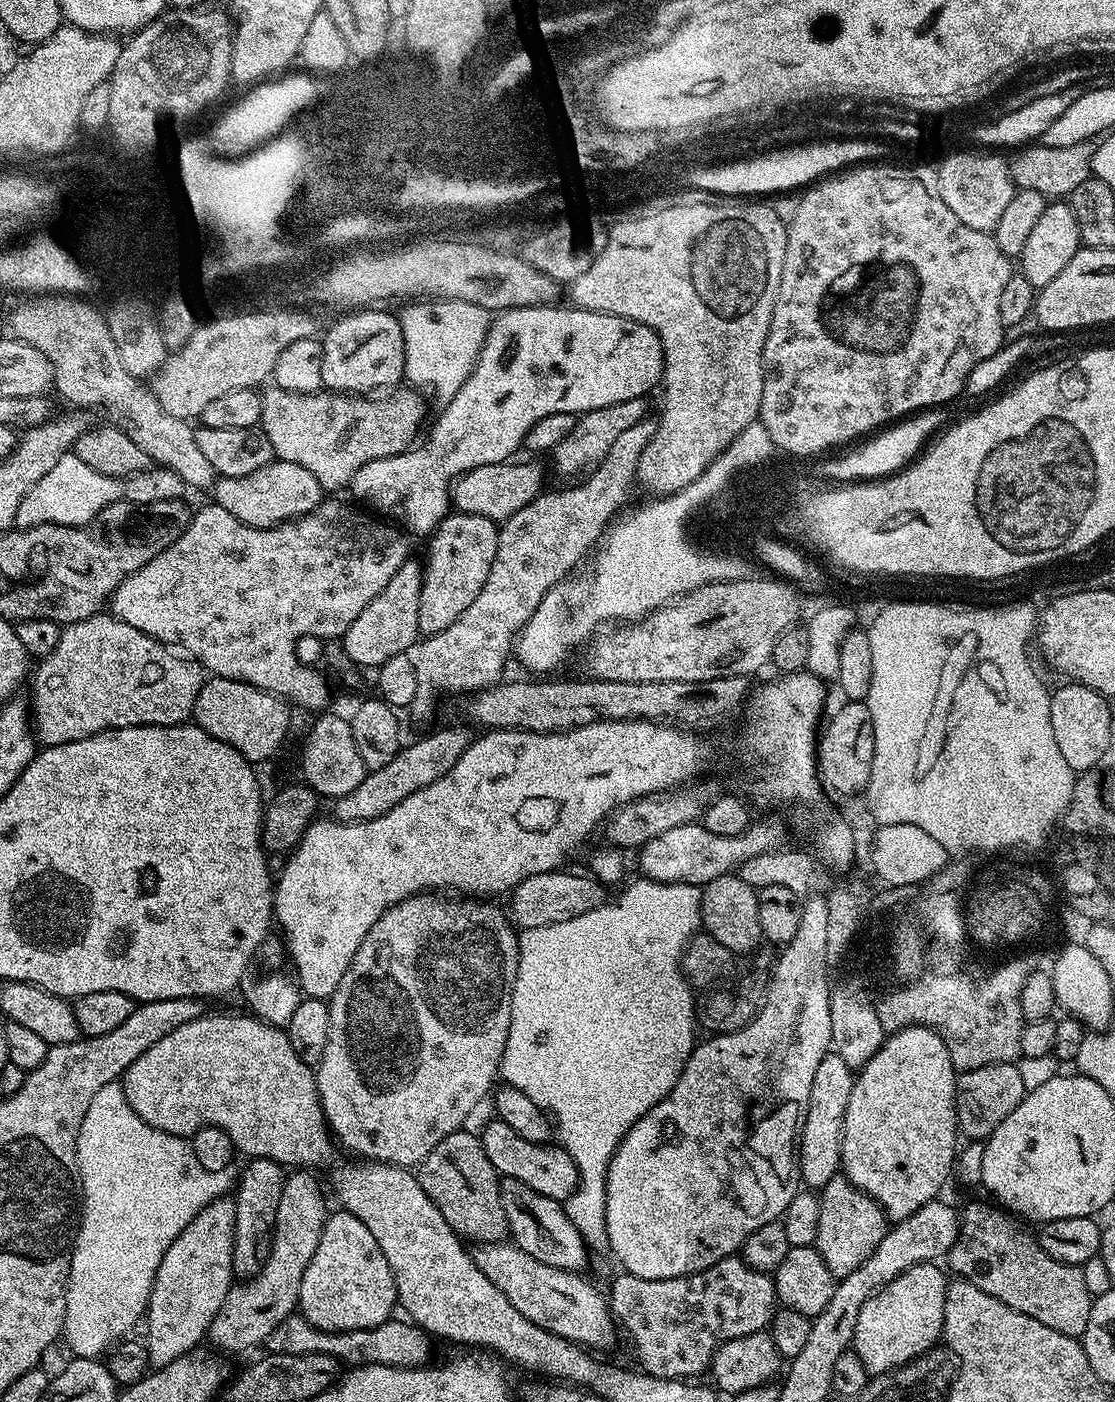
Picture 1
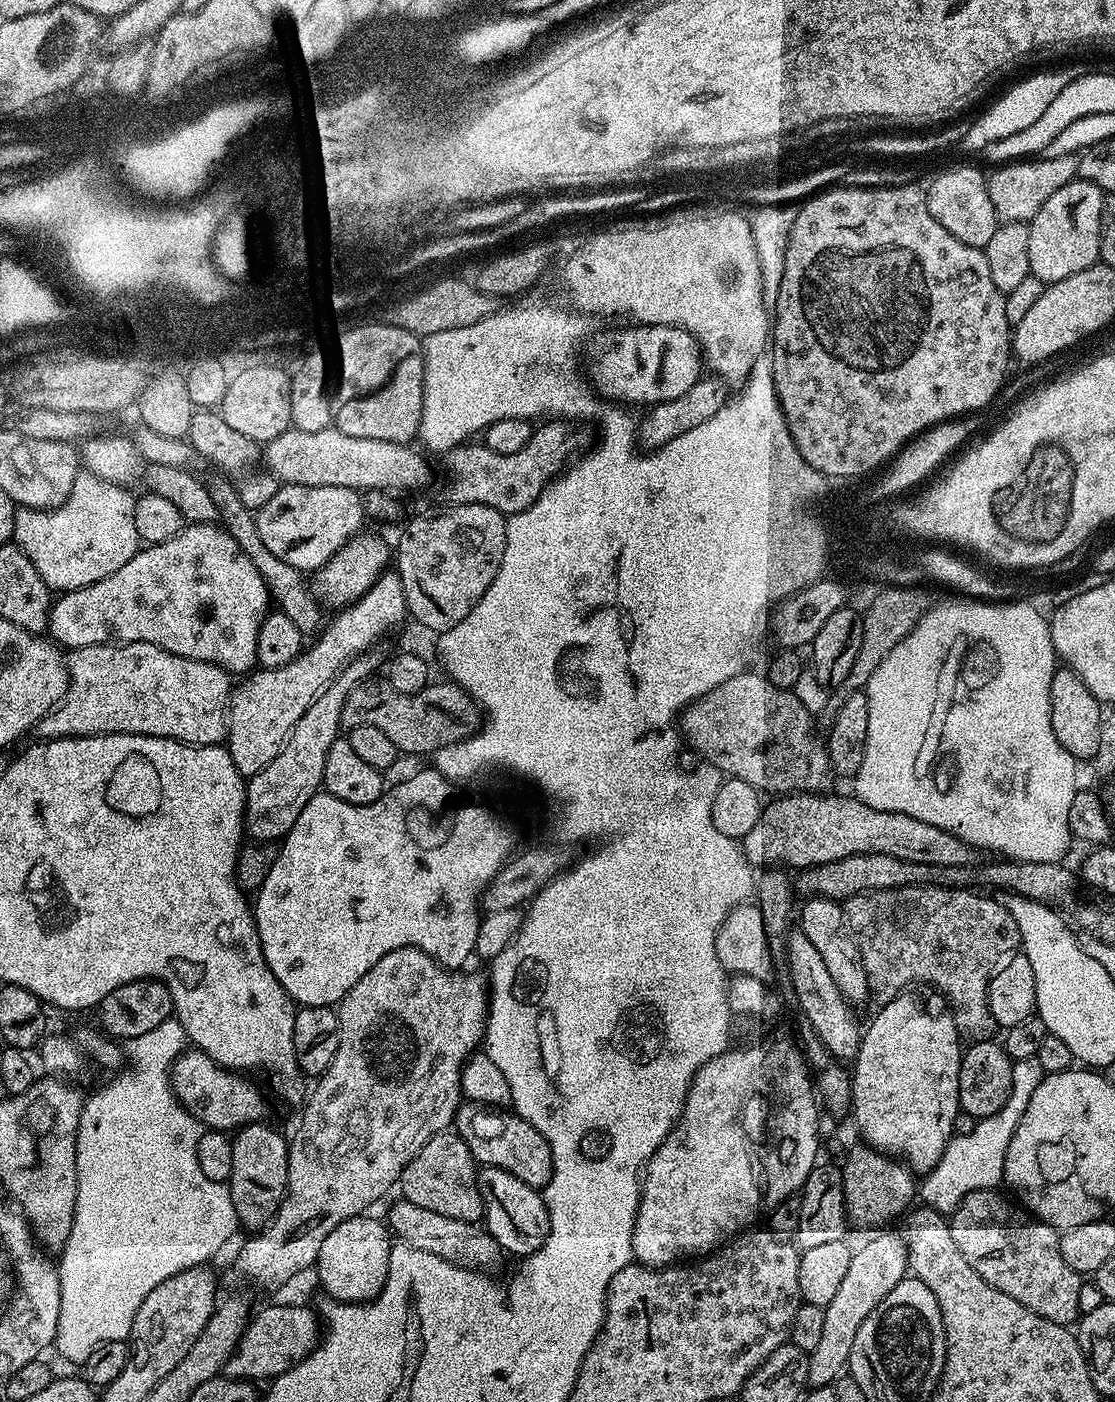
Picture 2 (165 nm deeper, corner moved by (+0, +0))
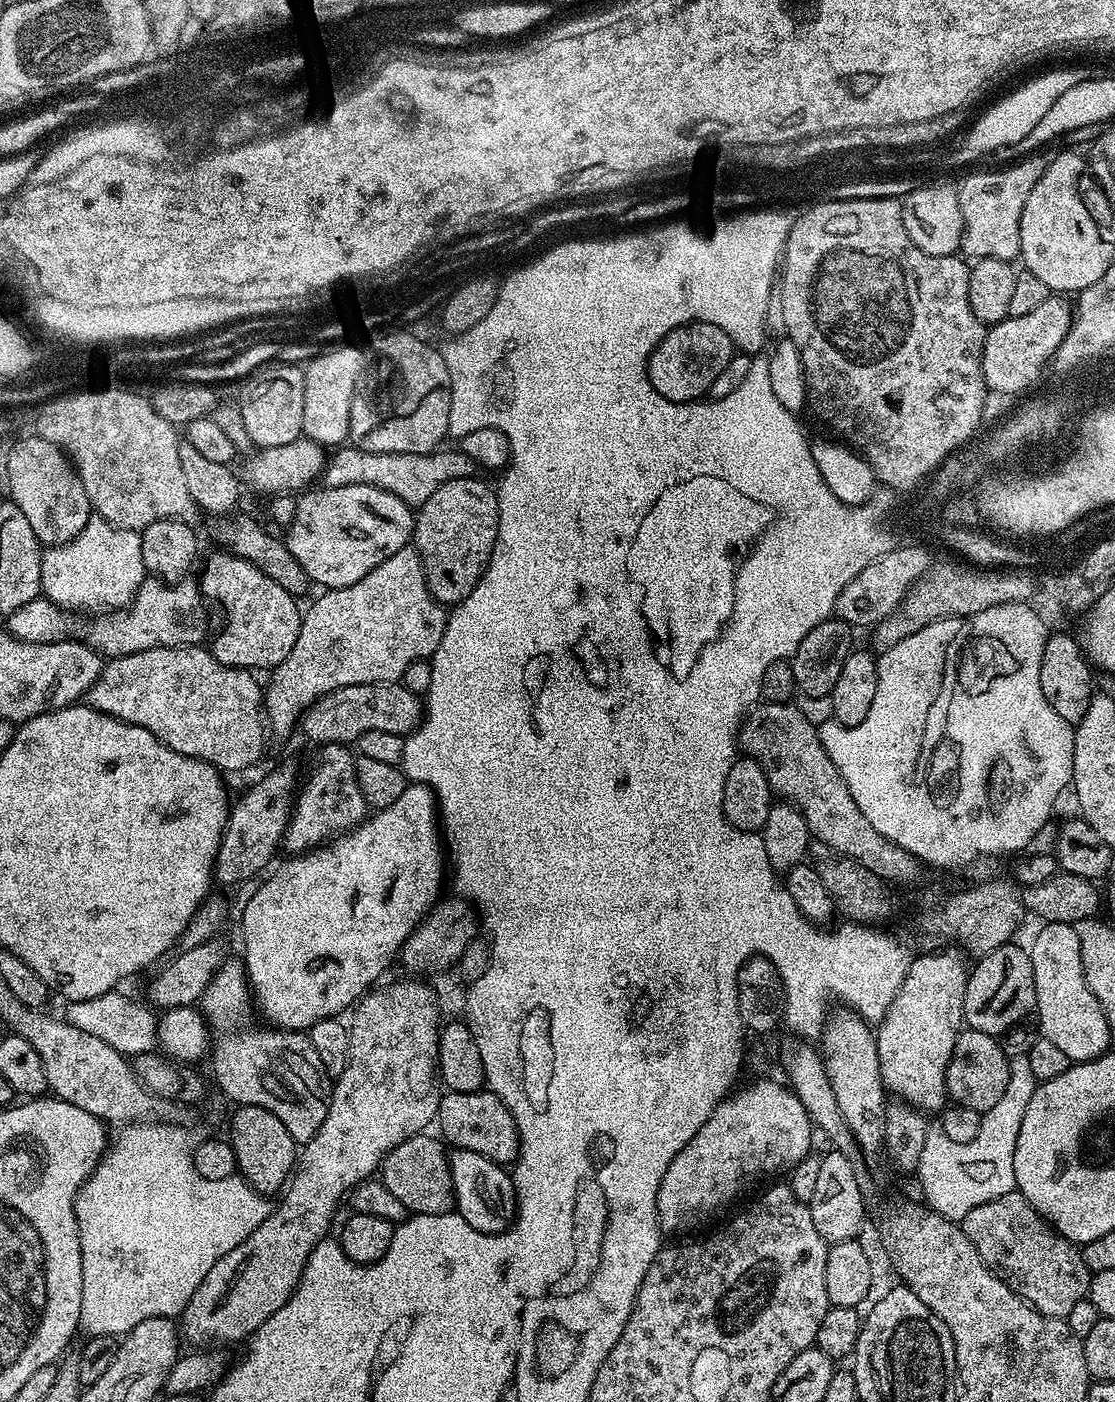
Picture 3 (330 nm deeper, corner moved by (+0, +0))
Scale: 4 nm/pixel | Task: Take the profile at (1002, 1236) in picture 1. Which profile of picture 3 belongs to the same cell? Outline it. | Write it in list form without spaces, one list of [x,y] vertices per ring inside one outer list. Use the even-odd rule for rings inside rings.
[[[1021,1192],[1002,1194],[1002,1198],[974,1206],[962,1227],[984,1265],[1042,1314],[1067,1318],[1070,1309],[1087,1297],[1094,1274],[1086,1266],[1080,1248],[1037,1214]]]

